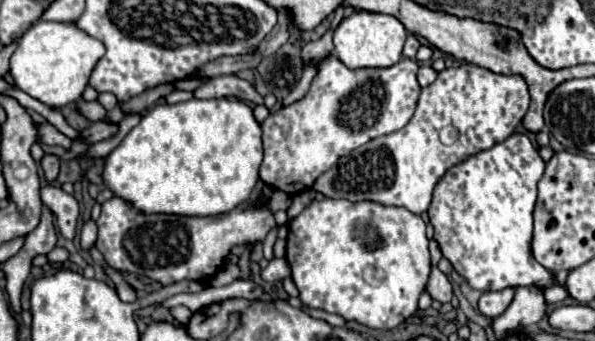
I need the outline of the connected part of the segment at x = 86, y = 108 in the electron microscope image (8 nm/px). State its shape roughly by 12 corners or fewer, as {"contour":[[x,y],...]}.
{"contour":[[80,101],[78,107],[90,121],[102,121],[106,109],[98,101]]}

